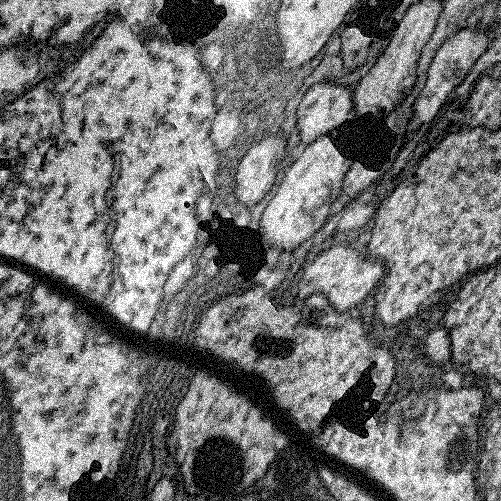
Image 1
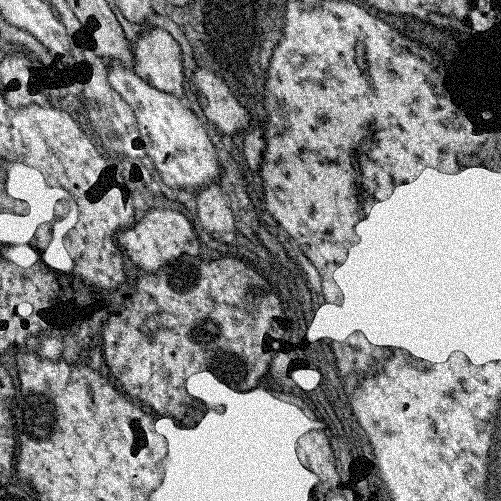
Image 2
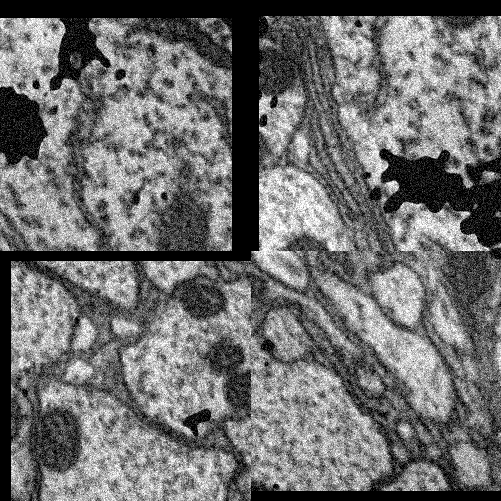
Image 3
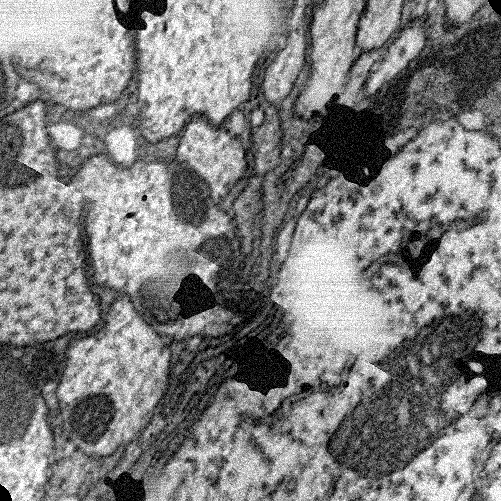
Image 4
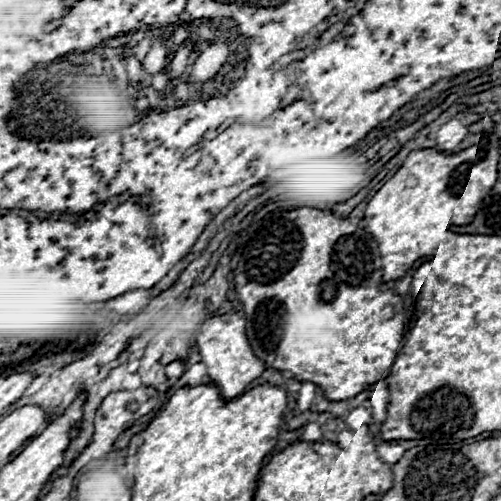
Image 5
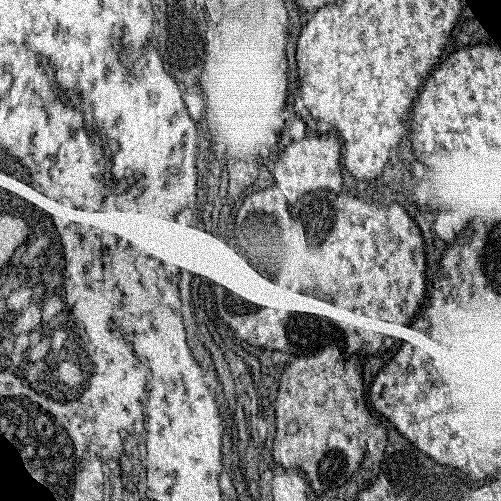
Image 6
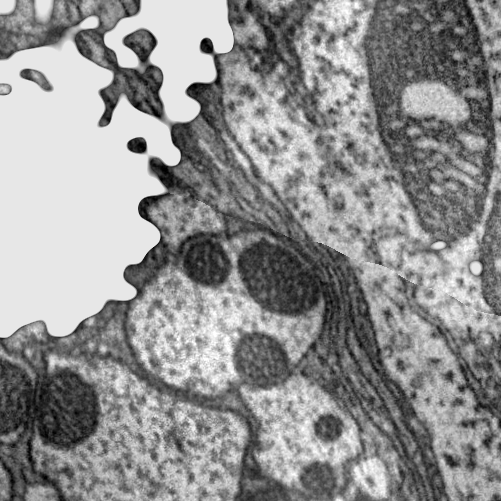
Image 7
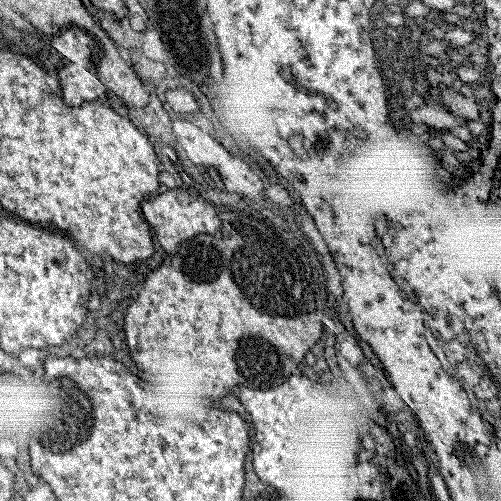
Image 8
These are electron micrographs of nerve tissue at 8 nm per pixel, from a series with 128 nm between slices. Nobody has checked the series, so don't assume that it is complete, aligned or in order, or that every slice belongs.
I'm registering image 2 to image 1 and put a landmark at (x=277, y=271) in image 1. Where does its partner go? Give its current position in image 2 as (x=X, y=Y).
(x=215, y=234)

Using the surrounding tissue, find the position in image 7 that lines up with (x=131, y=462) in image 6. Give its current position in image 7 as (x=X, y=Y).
(x=477, y=360)

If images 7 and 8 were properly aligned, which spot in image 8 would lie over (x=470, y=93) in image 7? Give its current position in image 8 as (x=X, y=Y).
(x=475, y=88)

